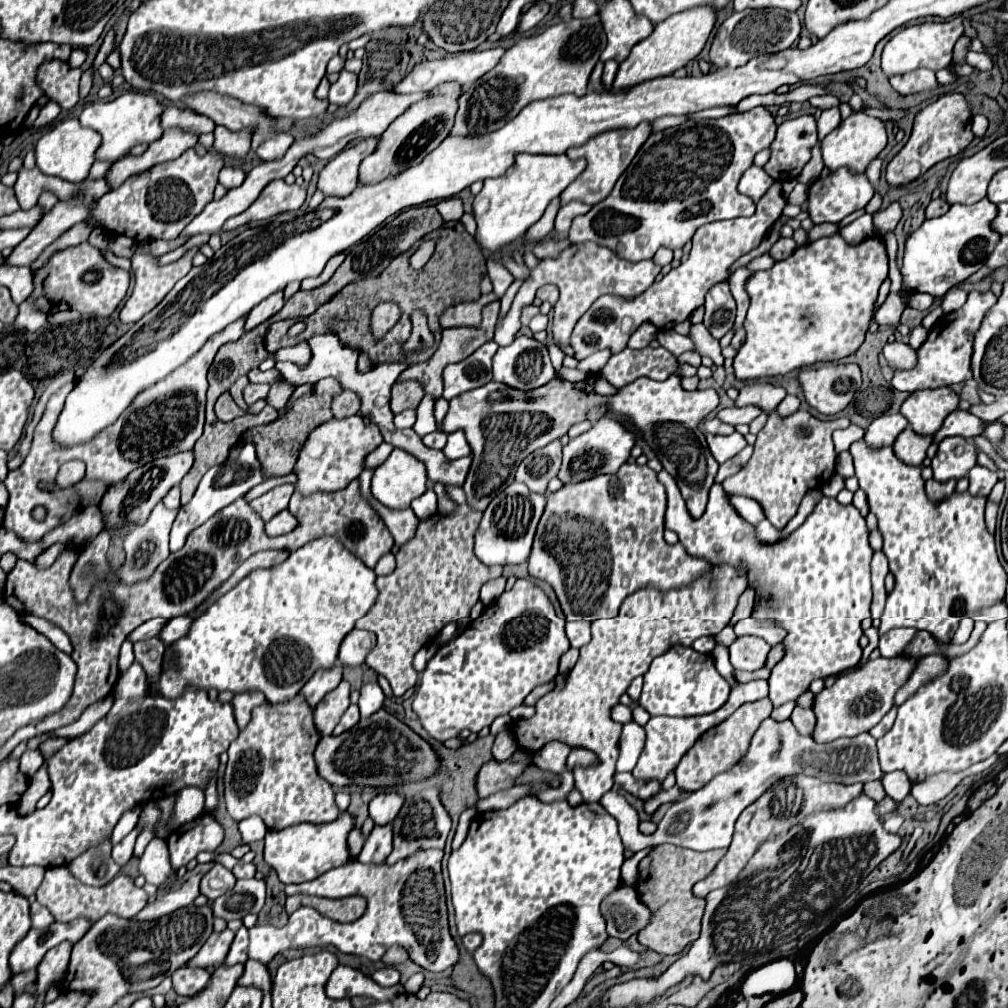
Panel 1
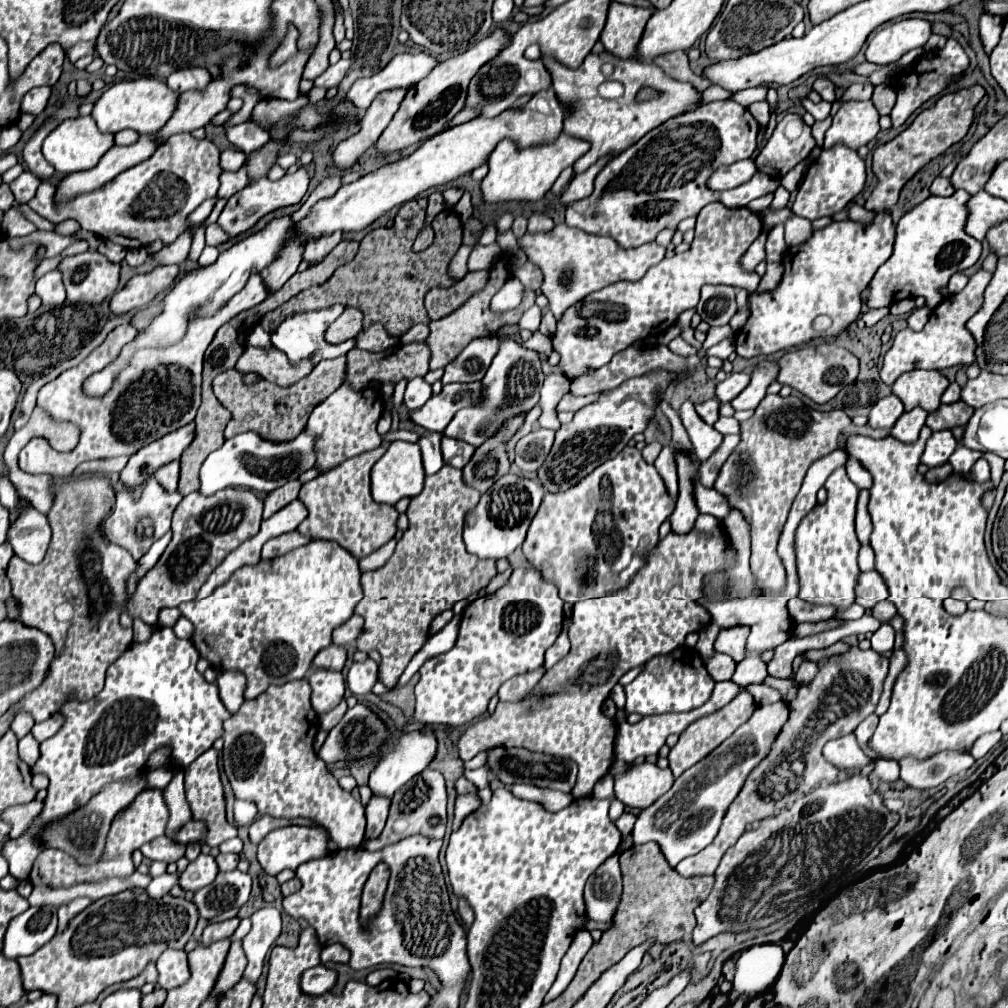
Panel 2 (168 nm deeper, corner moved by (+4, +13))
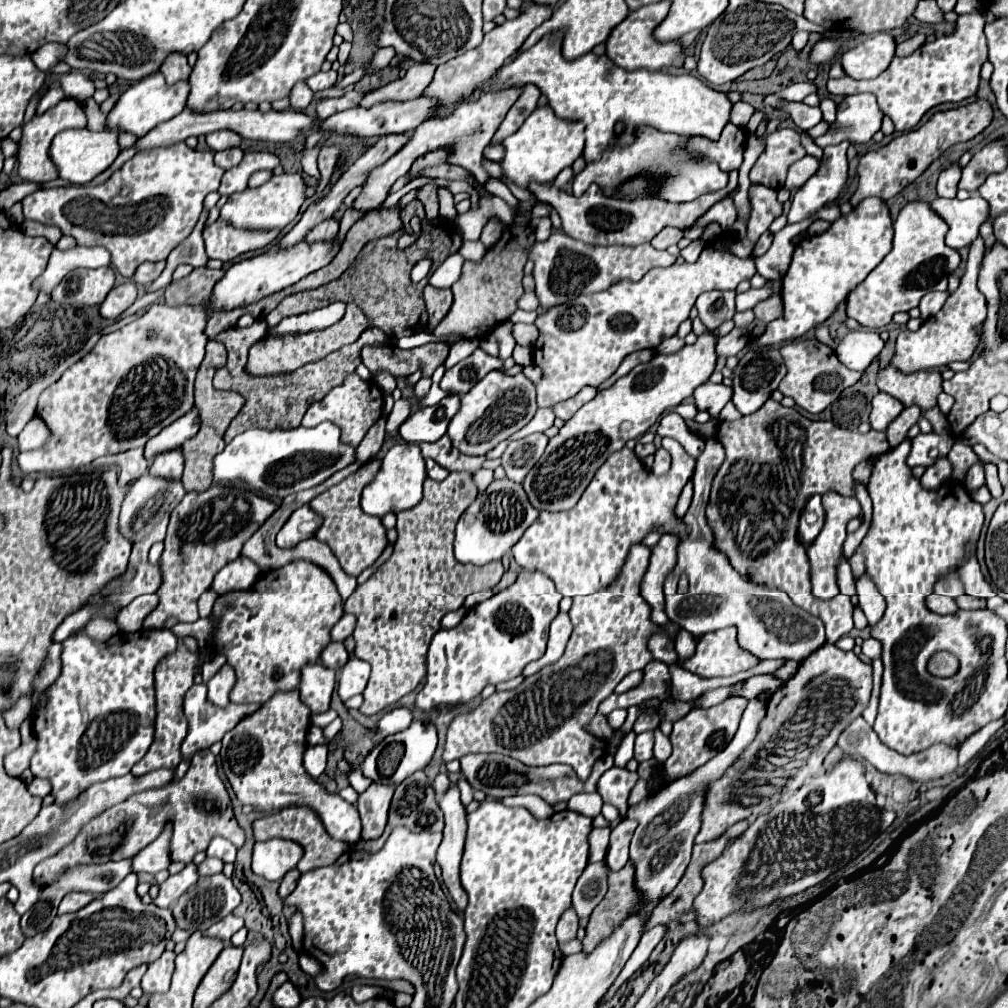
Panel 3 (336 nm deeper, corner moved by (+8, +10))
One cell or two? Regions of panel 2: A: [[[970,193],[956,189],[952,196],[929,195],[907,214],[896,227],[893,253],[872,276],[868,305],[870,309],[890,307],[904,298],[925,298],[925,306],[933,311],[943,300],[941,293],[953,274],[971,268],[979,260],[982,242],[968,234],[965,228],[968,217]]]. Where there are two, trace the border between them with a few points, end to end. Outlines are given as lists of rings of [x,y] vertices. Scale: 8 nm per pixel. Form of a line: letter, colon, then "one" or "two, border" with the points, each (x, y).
A: one

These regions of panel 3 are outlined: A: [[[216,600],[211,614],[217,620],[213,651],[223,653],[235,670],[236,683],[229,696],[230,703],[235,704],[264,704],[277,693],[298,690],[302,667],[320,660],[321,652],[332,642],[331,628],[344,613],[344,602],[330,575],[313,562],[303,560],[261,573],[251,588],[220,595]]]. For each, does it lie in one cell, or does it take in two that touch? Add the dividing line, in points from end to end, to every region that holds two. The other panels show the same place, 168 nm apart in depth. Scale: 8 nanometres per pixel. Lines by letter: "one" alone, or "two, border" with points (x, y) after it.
A: one

